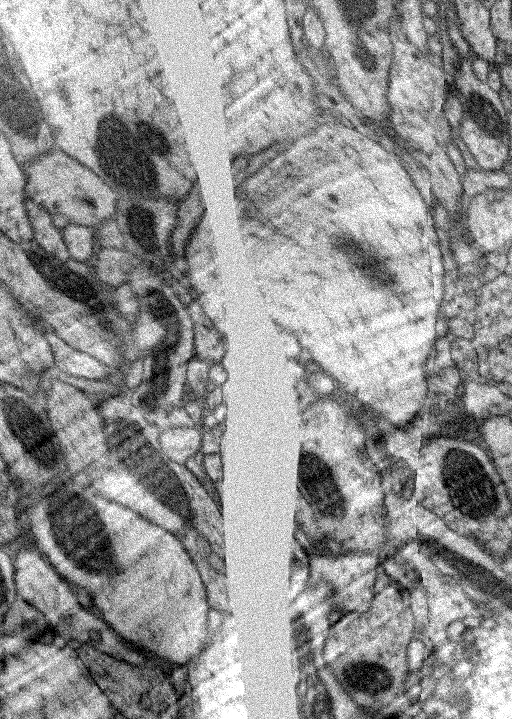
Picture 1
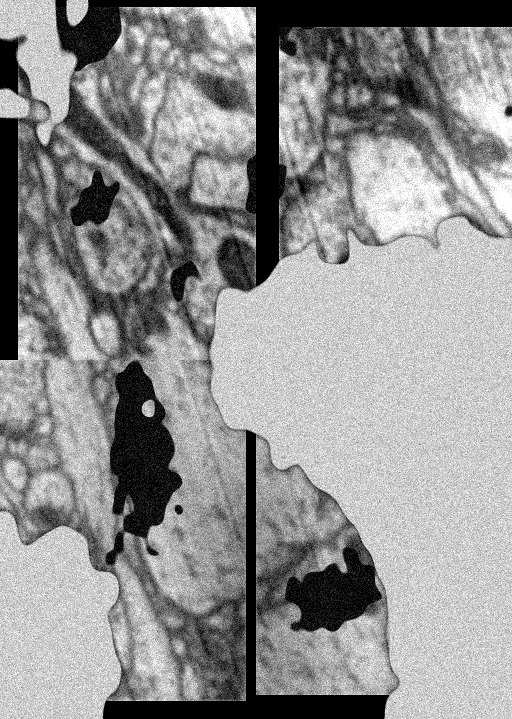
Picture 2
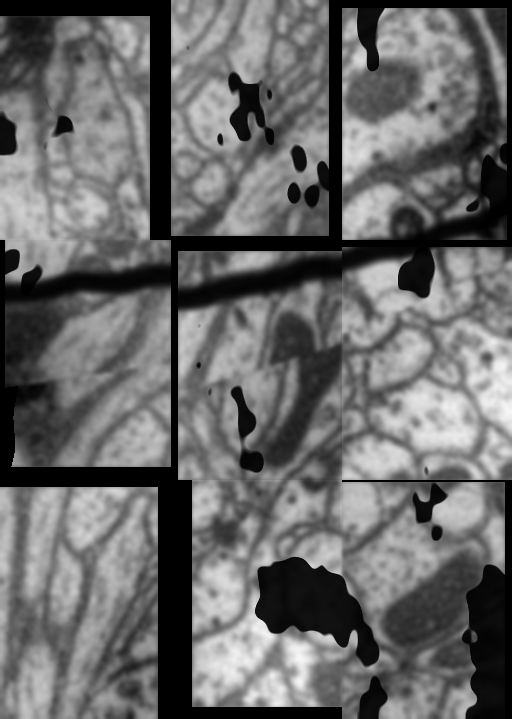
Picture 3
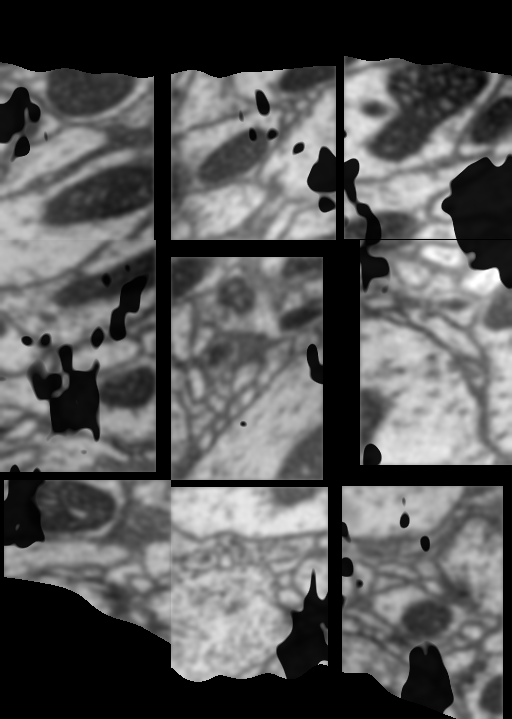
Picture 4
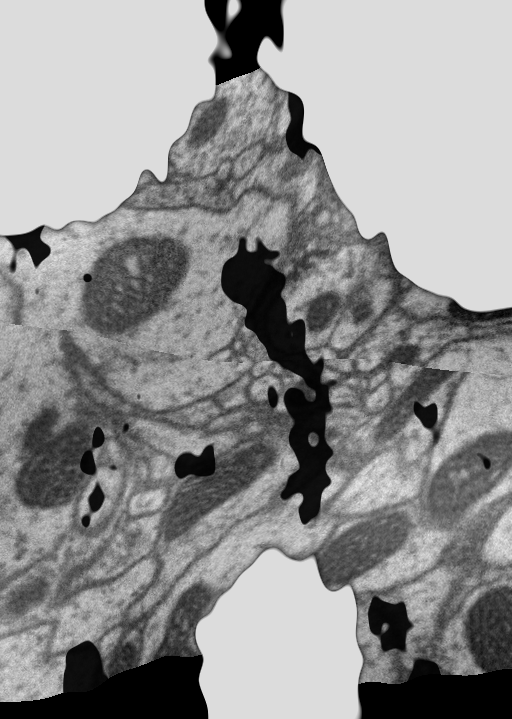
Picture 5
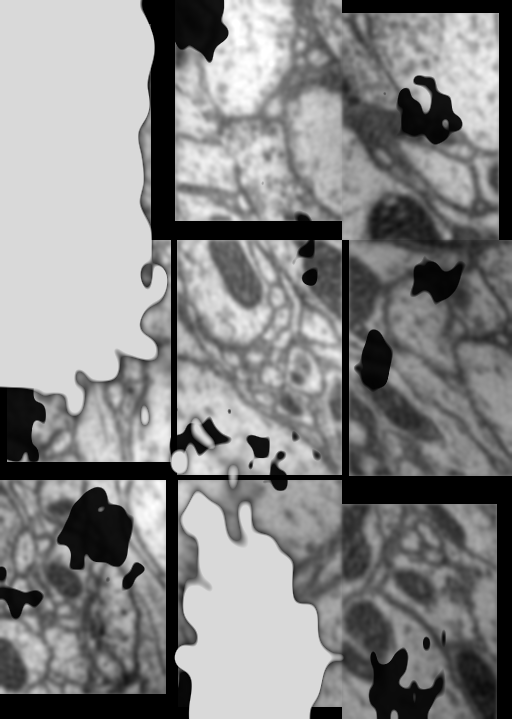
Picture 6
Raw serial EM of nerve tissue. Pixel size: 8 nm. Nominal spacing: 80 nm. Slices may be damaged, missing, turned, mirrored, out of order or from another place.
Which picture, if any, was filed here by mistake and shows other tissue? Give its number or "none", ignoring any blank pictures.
3

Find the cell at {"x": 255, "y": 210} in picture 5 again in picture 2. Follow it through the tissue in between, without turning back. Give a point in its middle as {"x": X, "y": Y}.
{"x": 223, "y": 501}

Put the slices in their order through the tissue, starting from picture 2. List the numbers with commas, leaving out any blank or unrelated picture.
2, 6, 1, 4, 5

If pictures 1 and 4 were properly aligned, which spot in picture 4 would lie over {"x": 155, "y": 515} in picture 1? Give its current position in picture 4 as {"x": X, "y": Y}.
{"x": 118, "y": 246}

